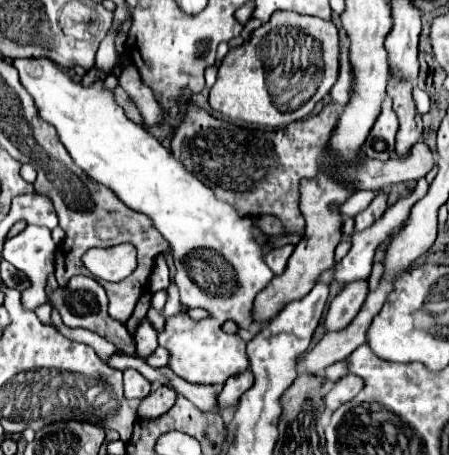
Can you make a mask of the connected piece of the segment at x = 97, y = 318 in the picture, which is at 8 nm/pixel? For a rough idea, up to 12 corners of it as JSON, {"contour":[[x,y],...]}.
{"contour":[[72,277],[50,295],[68,327],[84,327],[124,355],[134,337],[110,319],[94,277]]}

